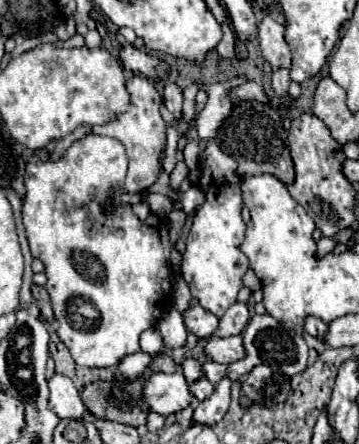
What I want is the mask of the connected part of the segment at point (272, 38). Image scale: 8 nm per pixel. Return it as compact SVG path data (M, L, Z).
M265 17L259 25L259 45L263 59L271 63L273 71L277 71L277 67L291 67L291 51L281 43L285 43L285 27L275 23L271 17Z

